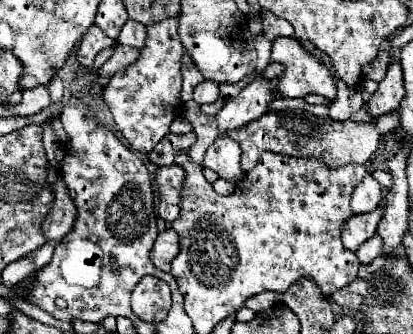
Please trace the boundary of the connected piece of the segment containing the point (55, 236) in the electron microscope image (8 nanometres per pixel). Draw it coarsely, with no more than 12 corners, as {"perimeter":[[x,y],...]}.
{"perimeter":[[63,178],[43,222],[47,240],[61,240],[75,224],[75,204]]}

